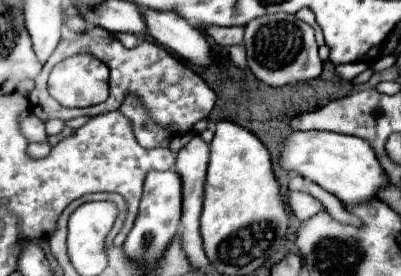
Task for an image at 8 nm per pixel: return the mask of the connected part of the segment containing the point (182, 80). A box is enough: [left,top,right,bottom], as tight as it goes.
[29,28,215,134]

